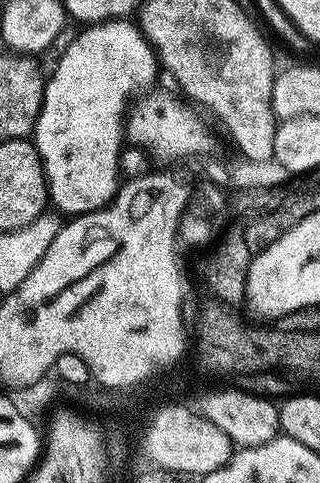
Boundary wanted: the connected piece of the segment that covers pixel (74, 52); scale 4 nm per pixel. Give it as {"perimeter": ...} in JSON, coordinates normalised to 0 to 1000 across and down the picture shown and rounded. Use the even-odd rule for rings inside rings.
{"perimeter":[[[356,39],[281,50],[216,95],[203,101],[203,112],[178,126],[178,137],[166,143],[159,157],[141,172],[141,203],[128,215],[128,228],[116,240],[116,261],[103,265],[97,290],[116,304],[116,317],[128,323],[128,335],[141,348],[141,377],[153,383],[153,416],[178,422],[175,431],[203,445],[250,445],[259,441],[297,441],[325,435],[328,427],[366,406],[372,373],[366,375],[366,331],[378,325],[378,292],[384,294],[384,232],[394,228],[391,205],[425,184],[441,184],[450,176],[466,176],[491,159],[497,133],[478,99],[466,93],[450,70],[413,41]]]}

